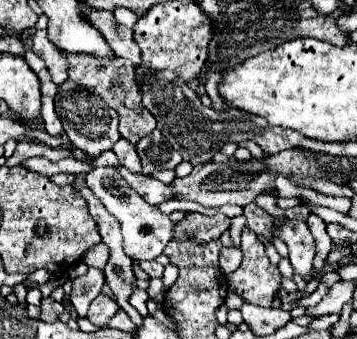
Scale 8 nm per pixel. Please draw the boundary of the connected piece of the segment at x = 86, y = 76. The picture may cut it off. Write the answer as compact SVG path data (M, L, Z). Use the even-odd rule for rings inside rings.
M65 55L69 69L67 75L71 81L79 83L87 91L99 95L109 107L113 107L119 113L119 131L121 137L127 139L131 145L137 145L141 137L151 133L155 129L155 117L143 107L139 89L135 85L135 65L127 59L115 57L115 59L99 59L95 55Z

